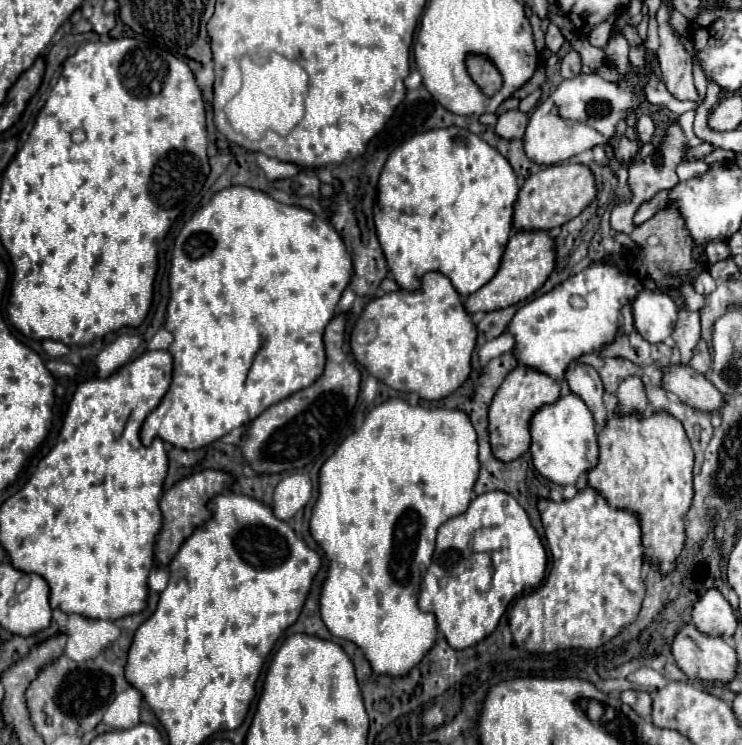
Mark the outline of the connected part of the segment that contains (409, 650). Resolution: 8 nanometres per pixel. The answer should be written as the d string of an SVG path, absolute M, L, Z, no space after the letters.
M394 398L388 400L380 406L376 406L364 420L362 428L354 434L350 434L338 450L324 462L320 468L320 496L314 504L312 520L310 520L310 532L314 540L322 546L326 556L330 558L330 568L328 568L328 578L322 586L320 594L320 616L330 634L336 638L344 638L348 642L354 642L356 646L362 648L366 660L378 674L388 674L388 676L406 676L434 646L436 642L436 632L438 626L436 616L430 612L422 612L418 608L418 594L420 594L420 584L424 576L424 568L430 566L432 562L432 552L436 544L436 534L438 528L448 520L454 518L462 512L466 512L470 500L472 500L472 488L478 478L478 444L476 444L476 432L470 424L470 418L464 412L458 410L446 410L446 408L422 408L422 406L410 406L406 400Z

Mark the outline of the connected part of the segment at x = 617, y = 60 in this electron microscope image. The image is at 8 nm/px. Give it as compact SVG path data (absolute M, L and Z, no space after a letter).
M614 34L610 36L610 40L606 44L606 58L610 60L610 64L620 74L624 74L624 72L630 70L630 66L626 64L628 62L628 50L630 50L630 46L628 46L628 42L626 42L624 36L614 36Z

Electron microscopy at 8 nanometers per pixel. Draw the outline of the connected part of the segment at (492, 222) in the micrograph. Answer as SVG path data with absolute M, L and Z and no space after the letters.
M458 126L422 132L408 138L388 156L377 188L373 210L376 232L388 268L400 288L414 292L426 272L442 272L452 280L458 294L468 298L492 280L512 232L514 204L520 192L512 166L498 150Z

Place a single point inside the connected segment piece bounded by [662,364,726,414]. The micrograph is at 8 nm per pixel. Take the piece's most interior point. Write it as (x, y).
(692, 388)

